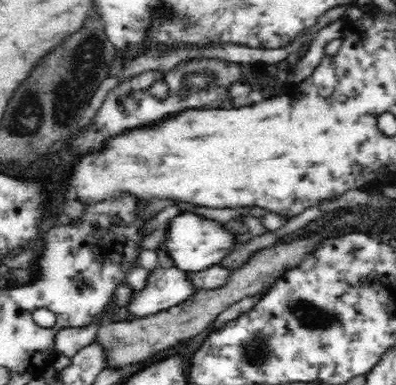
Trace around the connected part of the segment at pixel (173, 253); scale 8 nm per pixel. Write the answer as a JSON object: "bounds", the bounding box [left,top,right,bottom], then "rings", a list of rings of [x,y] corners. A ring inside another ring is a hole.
{"bounds":[156,211,233,272],"rings":[[[189,211],[179,213],[167,221],[163,227],[163,239],[156,248],[163,255],[167,255],[171,267],[183,272],[197,271],[211,264],[218,264],[223,254],[233,246],[233,233],[223,230],[217,221],[201,219]]]}

